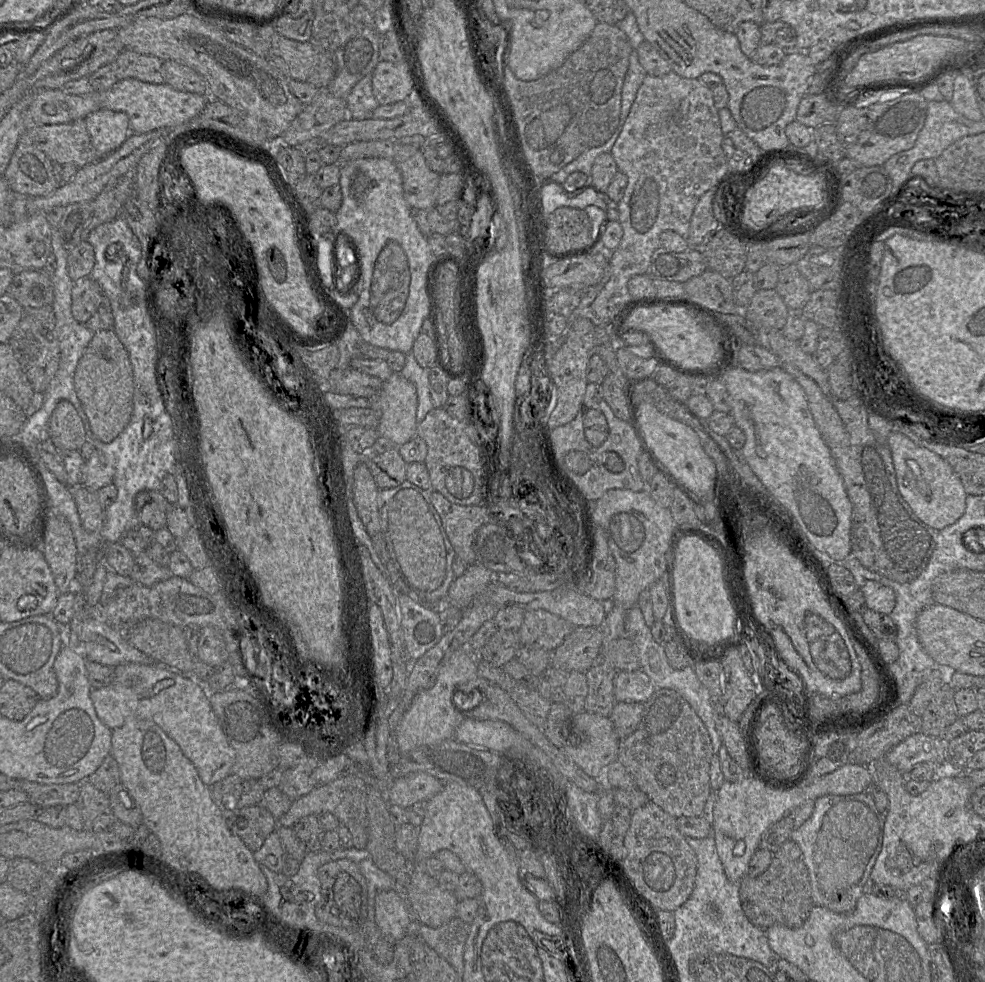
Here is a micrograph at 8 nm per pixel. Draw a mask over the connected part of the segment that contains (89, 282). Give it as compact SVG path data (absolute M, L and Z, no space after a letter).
M90 276L74 282L71 312L74 319L85 324L97 312L102 289Z

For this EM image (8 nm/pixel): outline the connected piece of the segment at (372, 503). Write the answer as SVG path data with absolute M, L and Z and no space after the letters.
M359 463L353 473L353 501L369 536L380 534L377 487L367 463Z

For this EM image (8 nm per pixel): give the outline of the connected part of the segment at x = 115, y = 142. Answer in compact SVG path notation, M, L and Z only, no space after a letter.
M100 109L87 115L84 120L99 158L119 148L130 134L129 118L124 112Z

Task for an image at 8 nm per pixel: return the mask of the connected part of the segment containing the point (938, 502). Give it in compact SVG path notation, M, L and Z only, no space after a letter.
M899 432L890 433L887 446L892 454L898 490L915 515L935 530L956 522L965 511L967 493L951 465Z

